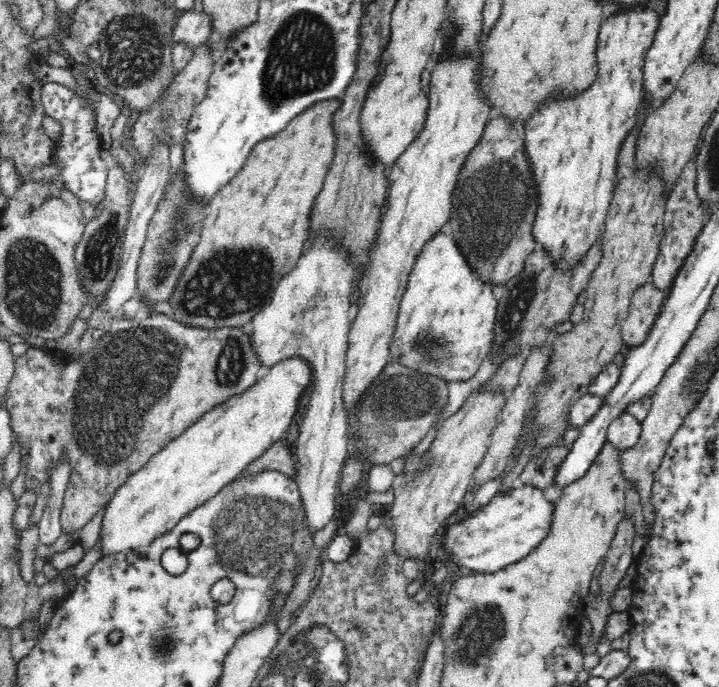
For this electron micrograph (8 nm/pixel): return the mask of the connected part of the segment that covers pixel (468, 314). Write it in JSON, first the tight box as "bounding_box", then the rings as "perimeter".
{"bounding_box":[392,233,497,381],"perimeter":[[[438,233],[416,259],[404,291],[394,340],[392,362],[446,381],[468,381],[487,357],[497,314],[497,293],[480,283],[454,239]]]}

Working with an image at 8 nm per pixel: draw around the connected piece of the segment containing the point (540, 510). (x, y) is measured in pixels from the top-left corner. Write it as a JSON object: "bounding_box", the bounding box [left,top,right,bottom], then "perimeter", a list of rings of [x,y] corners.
{"bounding_box":[443,484,555,572],"perimeter":[[[525,484],[522,488],[512,488],[504,494],[495,496],[487,505],[479,511],[471,512],[464,522],[455,523],[448,527],[443,537],[443,543],[447,548],[447,554],[451,556],[449,562],[452,568],[466,567],[474,572],[494,572],[502,566],[508,566],[518,560],[522,560],[541,543],[550,532],[555,511],[555,502],[546,498],[544,488],[536,488]]]}

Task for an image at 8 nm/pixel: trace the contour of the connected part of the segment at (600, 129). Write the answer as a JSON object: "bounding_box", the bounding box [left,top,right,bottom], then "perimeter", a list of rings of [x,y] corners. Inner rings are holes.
{"bounding_box":[521,11,656,274],"perimeter":[[[622,11],[604,19],[596,46],[597,77],[594,84],[582,96],[564,104],[550,106],[538,111],[534,118],[521,130],[524,156],[530,177],[536,190],[536,208],[530,232],[537,248],[548,255],[556,274],[567,273],[580,265],[586,253],[597,244],[605,227],[611,198],[618,181],[619,160],[625,140],[638,128],[643,100],[643,68],[650,44],[656,32],[655,11]]]}

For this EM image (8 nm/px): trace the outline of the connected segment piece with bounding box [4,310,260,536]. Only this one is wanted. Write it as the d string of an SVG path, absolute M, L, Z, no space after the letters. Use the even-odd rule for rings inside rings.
M145 310L133 318L125 318L120 312L113 315L110 320L110 330L107 330L100 340L94 342L89 350L78 347L71 355L64 355L63 353L52 353L52 351L44 348L29 347L22 356L16 357L15 374L10 381L4 402L4 407L8 411L8 419L10 419L10 427L12 427L13 436L15 437L16 449L18 449L19 473L24 475L24 491L42 496L44 486L50 484L49 497L46 498L47 507L51 501L51 492L53 491L53 474L62 465L66 465L68 476L66 476L64 492L62 492L62 502L58 504L58 513L60 513L59 519L63 532L74 536L85 524L88 524L89 520L92 520L94 514L98 514L102 510L102 506L106 504L113 492L121 484L124 484L130 475L145 467L157 452L160 452L172 440L184 434L202 416L207 415L216 407L228 403L230 399L245 394L256 382L256 375L260 366L257 356L254 355L254 351L250 346L250 338L244 328L222 328L222 330L188 328L177 322L176 319L170 319L168 316L158 314L153 310L150 312Z

